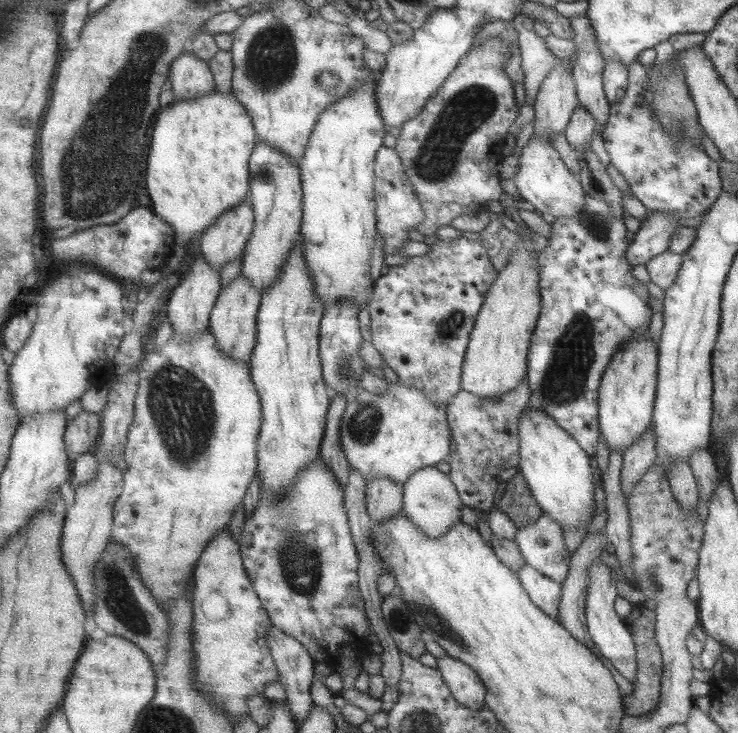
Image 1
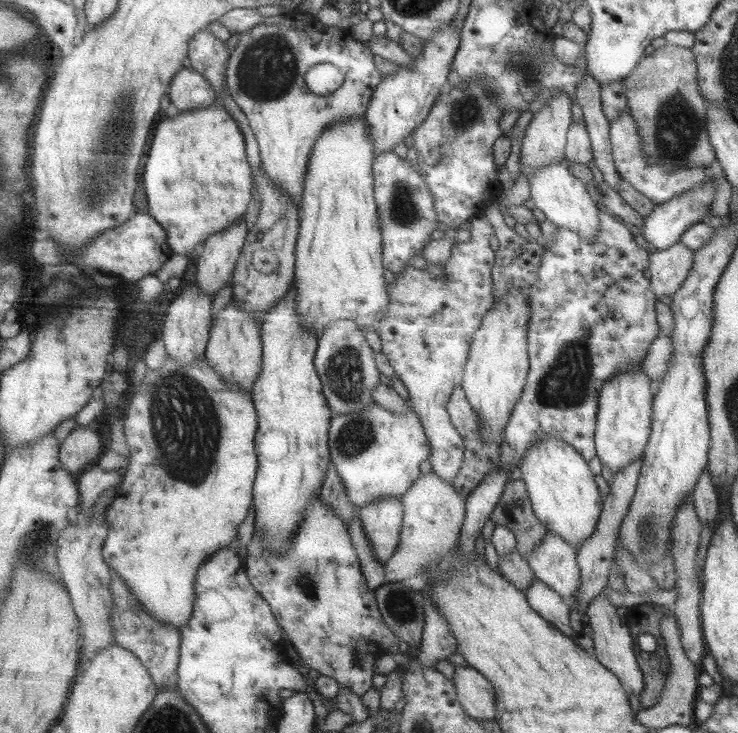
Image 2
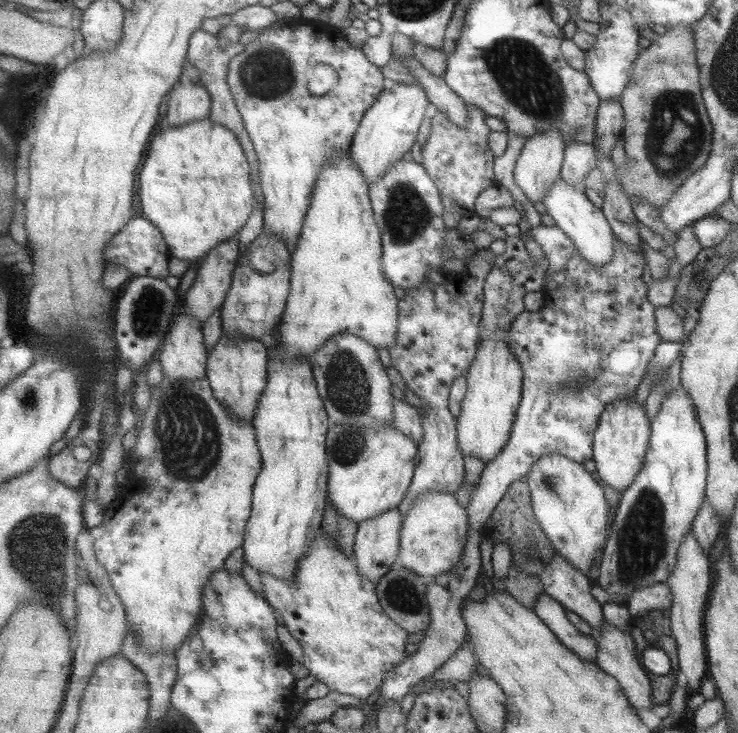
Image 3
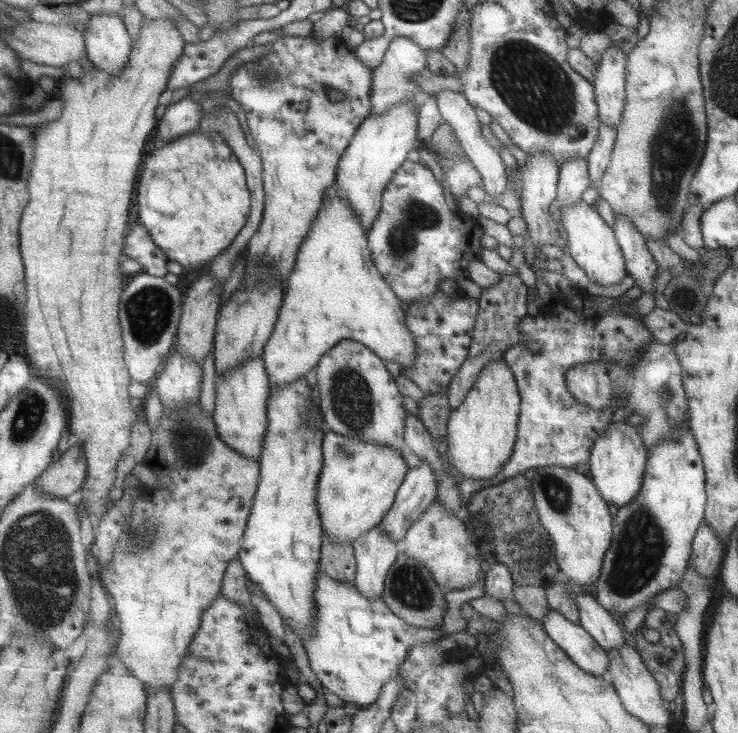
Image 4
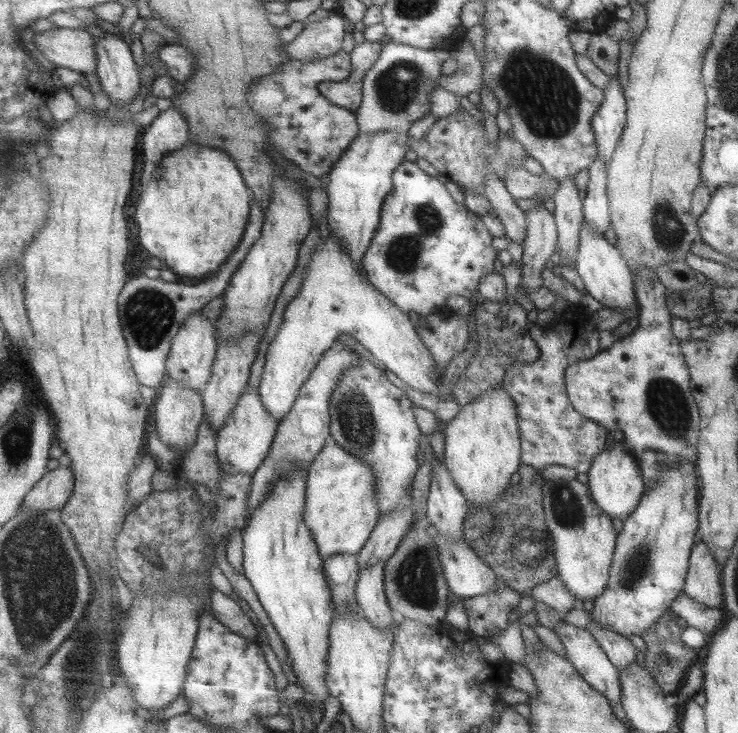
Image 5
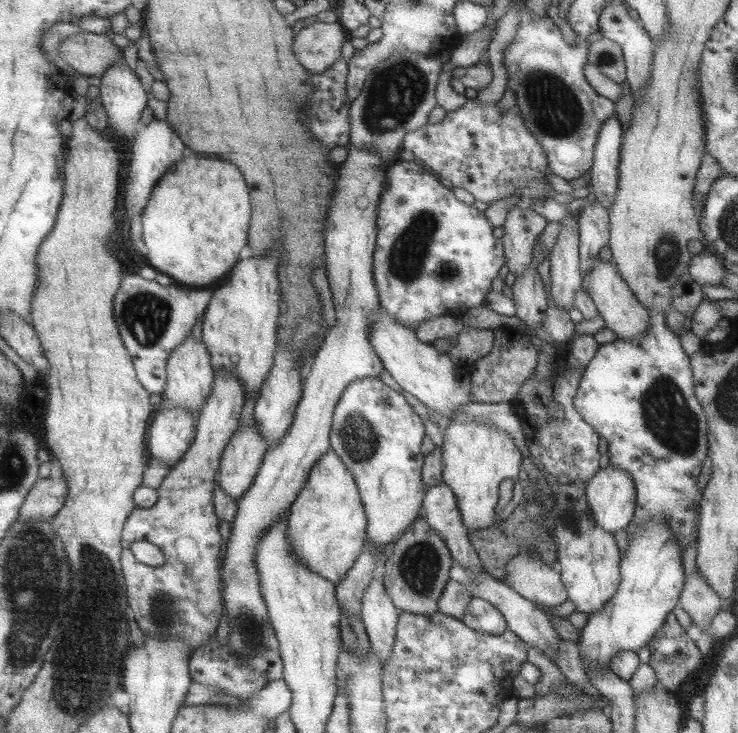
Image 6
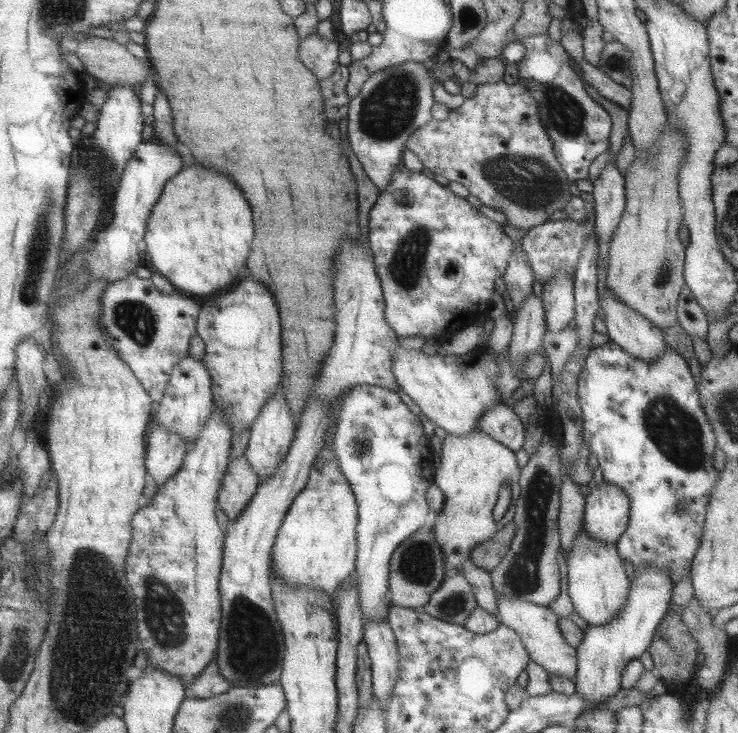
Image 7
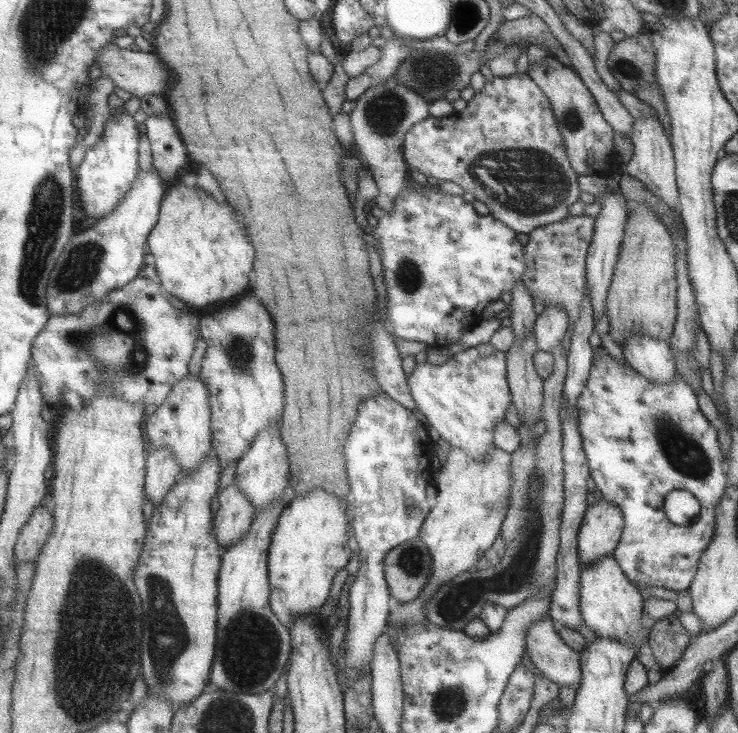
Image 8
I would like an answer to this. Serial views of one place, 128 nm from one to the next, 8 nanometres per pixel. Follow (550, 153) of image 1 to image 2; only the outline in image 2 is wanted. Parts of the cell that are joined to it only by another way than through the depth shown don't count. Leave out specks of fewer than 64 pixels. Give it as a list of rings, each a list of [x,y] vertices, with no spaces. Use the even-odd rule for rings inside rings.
[[[562,163],[542,166],[527,176],[527,179],[530,199],[549,222],[572,230],[581,240],[592,240],[597,236],[600,226],[596,202],[593,202],[586,186],[569,172],[567,166]]]

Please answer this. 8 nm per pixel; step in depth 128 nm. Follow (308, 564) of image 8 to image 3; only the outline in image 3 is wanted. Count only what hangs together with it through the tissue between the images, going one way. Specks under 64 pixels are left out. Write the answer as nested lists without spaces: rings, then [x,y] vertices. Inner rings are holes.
[[[333,424],[328,434],[330,462],[328,499],[349,520],[362,524],[396,507],[405,497],[414,474],[413,456],[418,446],[390,424],[349,426]]]

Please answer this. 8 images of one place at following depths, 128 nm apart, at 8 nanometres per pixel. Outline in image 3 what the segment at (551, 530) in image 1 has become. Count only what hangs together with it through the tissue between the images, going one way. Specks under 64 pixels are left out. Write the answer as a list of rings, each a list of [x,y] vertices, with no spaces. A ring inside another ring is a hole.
[[[554,552],[550,563],[538,574],[538,580],[545,594],[587,622],[592,637],[598,637],[604,624],[602,605],[593,599],[589,591],[593,584],[585,574]]]

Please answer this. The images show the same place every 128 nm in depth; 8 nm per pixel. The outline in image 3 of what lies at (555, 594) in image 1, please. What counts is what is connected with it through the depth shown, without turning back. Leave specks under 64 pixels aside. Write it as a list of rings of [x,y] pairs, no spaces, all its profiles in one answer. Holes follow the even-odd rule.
[[[540,594],[534,602],[532,611],[541,622],[568,648],[577,658],[596,663],[597,645],[592,635],[583,634],[571,624],[565,616],[563,606],[548,594]]]

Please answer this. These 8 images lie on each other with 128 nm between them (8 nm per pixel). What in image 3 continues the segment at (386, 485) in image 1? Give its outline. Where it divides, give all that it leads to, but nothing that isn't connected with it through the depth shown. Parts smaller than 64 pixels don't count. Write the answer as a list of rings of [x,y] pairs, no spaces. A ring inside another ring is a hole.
[[[396,507],[359,525],[354,546],[359,574],[376,585],[398,558],[402,519]]]

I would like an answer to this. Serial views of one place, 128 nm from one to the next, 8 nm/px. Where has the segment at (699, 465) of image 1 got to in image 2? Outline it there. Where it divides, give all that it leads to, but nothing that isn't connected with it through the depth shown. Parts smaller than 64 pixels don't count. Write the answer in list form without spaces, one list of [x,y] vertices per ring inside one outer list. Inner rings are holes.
[[[706,468],[699,475],[697,484],[691,491],[690,496],[692,497],[694,511],[700,526],[708,523],[713,528],[721,512],[719,511],[719,498],[717,498],[715,487],[712,485]]]

